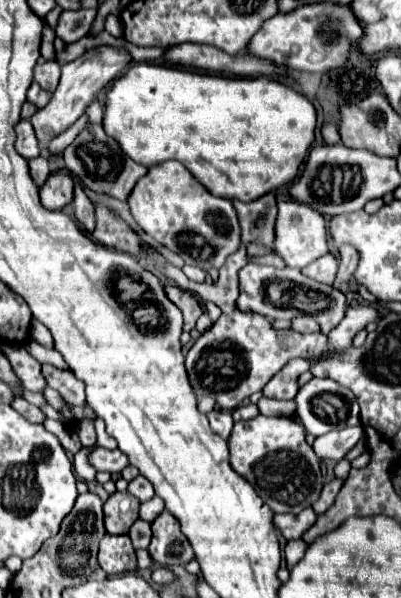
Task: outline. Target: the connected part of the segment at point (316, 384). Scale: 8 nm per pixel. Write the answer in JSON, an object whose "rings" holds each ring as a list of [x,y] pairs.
{"rings":[[[310,379],[296,395],[296,415],[302,419],[306,431],[314,437],[324,435],[328,431],[338,431],[350,425],[360,425],[360,415],[358,415],[358,401],[354,399],[354,393],[334,379]]]}

